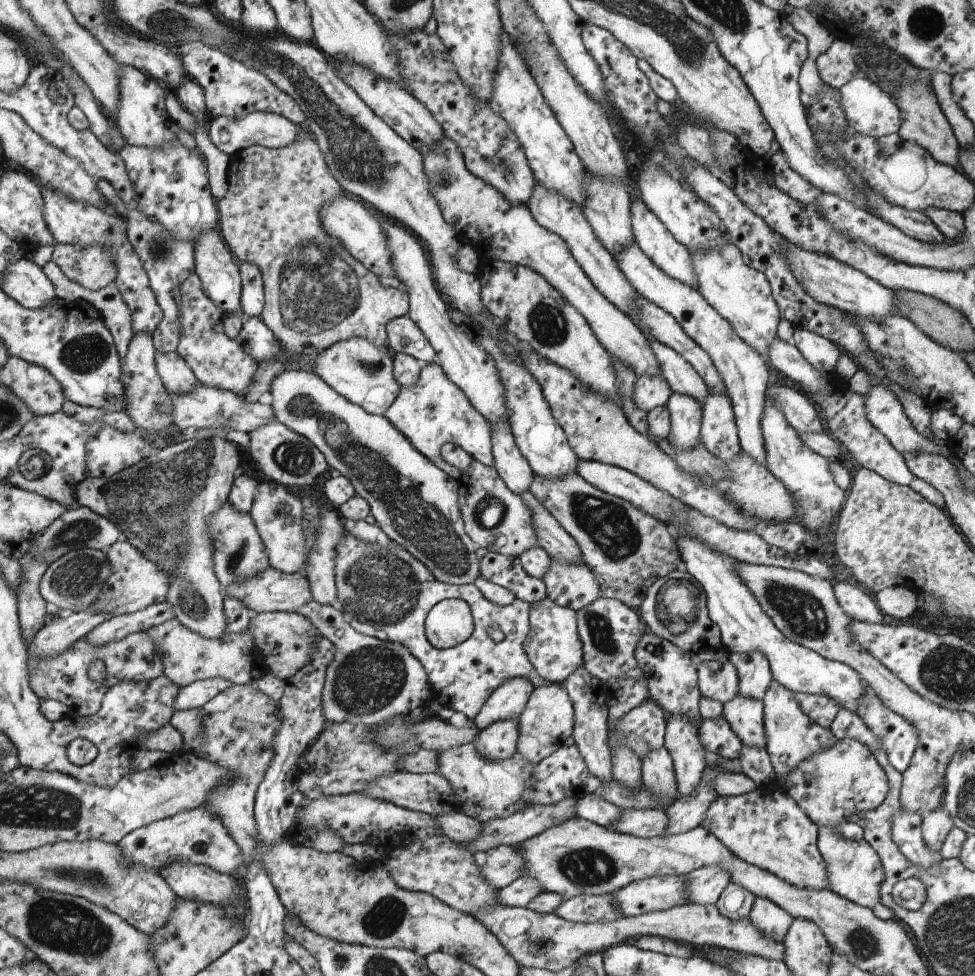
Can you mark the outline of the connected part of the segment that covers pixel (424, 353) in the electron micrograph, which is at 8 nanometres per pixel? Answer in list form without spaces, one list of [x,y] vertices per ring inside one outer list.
[[[408,315],[387,324],[387,346],[392,353],[409,354],[422,364],[434,363],[437,357],[420,327]]]

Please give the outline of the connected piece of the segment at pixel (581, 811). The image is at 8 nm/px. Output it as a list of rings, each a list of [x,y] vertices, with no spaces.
[[[594,793],[586,794],[577,801],[576,813],[579,817],[602,825],[607,829],[615,824],[623,811],[620,807],[598,798]]]

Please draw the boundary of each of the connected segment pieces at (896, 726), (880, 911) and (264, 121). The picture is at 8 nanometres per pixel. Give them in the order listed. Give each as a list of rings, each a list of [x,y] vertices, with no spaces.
[[[864,680],[862,684],[866,691],[857,704],[856,712],[881,740],[890,764],[898,772],[903,773],[911,765],[919,732],[909,720],[886,707]]]
[[[821,827],[817,836],[817,847],[825,860],[831,890],[856,904],[870,908],[884,920],[896,920],[895,912],[884,906],[880,889],[885,877],[878,853],[865,841],[848,840],[840,836],[836,827]]]
[[[254,111],[240,118],[215,118],[210,121],[207,131],[214,146],[228,156],[254,145],[268,147],[269,149],[281,149],[294,144],[301,136],[300,125],[294,124],[291,120],[276,113],[262,111]]]

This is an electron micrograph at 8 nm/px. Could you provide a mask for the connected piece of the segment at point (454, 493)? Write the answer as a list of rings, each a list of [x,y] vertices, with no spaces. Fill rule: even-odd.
[[[281,372],[270,387],[273,410],[278,422],[298,434],[309,438],[320,452],[324,453],[330,471],[348,477],[355,487],[355,494],[368,502],[375,522],[384,534],[413,557],[422,561],[439,581],[463,585],[473,583],[480,575],[476,549],[479,548],[467,532],[459,504],[459,481],[436,467],[419,449],[409,441],[405,434],[394,427],[384,415],[373,415],[360,405],[340,396],[314,372]]]

